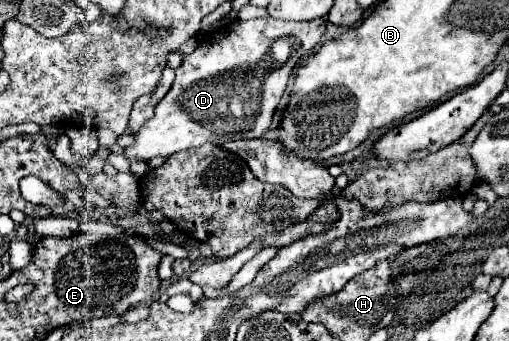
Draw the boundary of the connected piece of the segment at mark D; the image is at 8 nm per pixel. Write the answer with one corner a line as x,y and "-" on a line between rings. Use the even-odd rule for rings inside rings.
273,17
233,21
227,31
215,33
203,41
193,53
183,57
183,63
175,69
177,77
169,93
157,103
155,115
145,121
145,125
135,133
135,143
123,149
127,161
141,161
151,157
169,157
177,151
199,147
203,143
223,143
235,139
255,139
263,137
273,119
275,107
281,101
285,85
289,81
291,69
321,41
325,33
325,21
277,21

